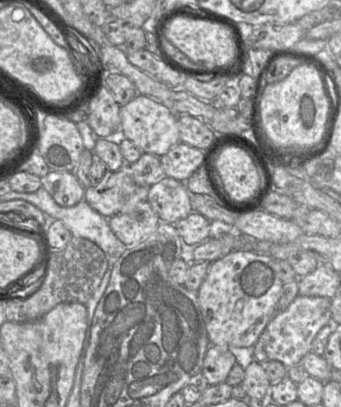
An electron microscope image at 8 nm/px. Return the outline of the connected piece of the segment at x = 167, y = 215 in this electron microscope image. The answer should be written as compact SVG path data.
M168 176L148 188L147 201L161 222L175 224L193 212L189 190L182 181Z

